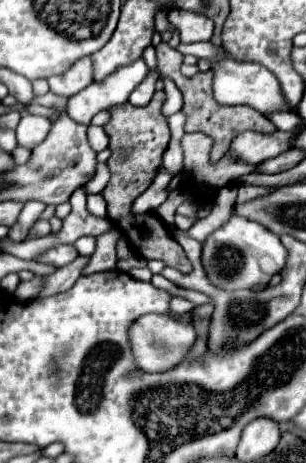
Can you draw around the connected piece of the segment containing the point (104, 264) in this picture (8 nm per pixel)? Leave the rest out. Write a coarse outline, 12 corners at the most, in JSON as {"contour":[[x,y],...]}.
{"contour":[[121,231],[99,235],[83,275],[115,269]]}

